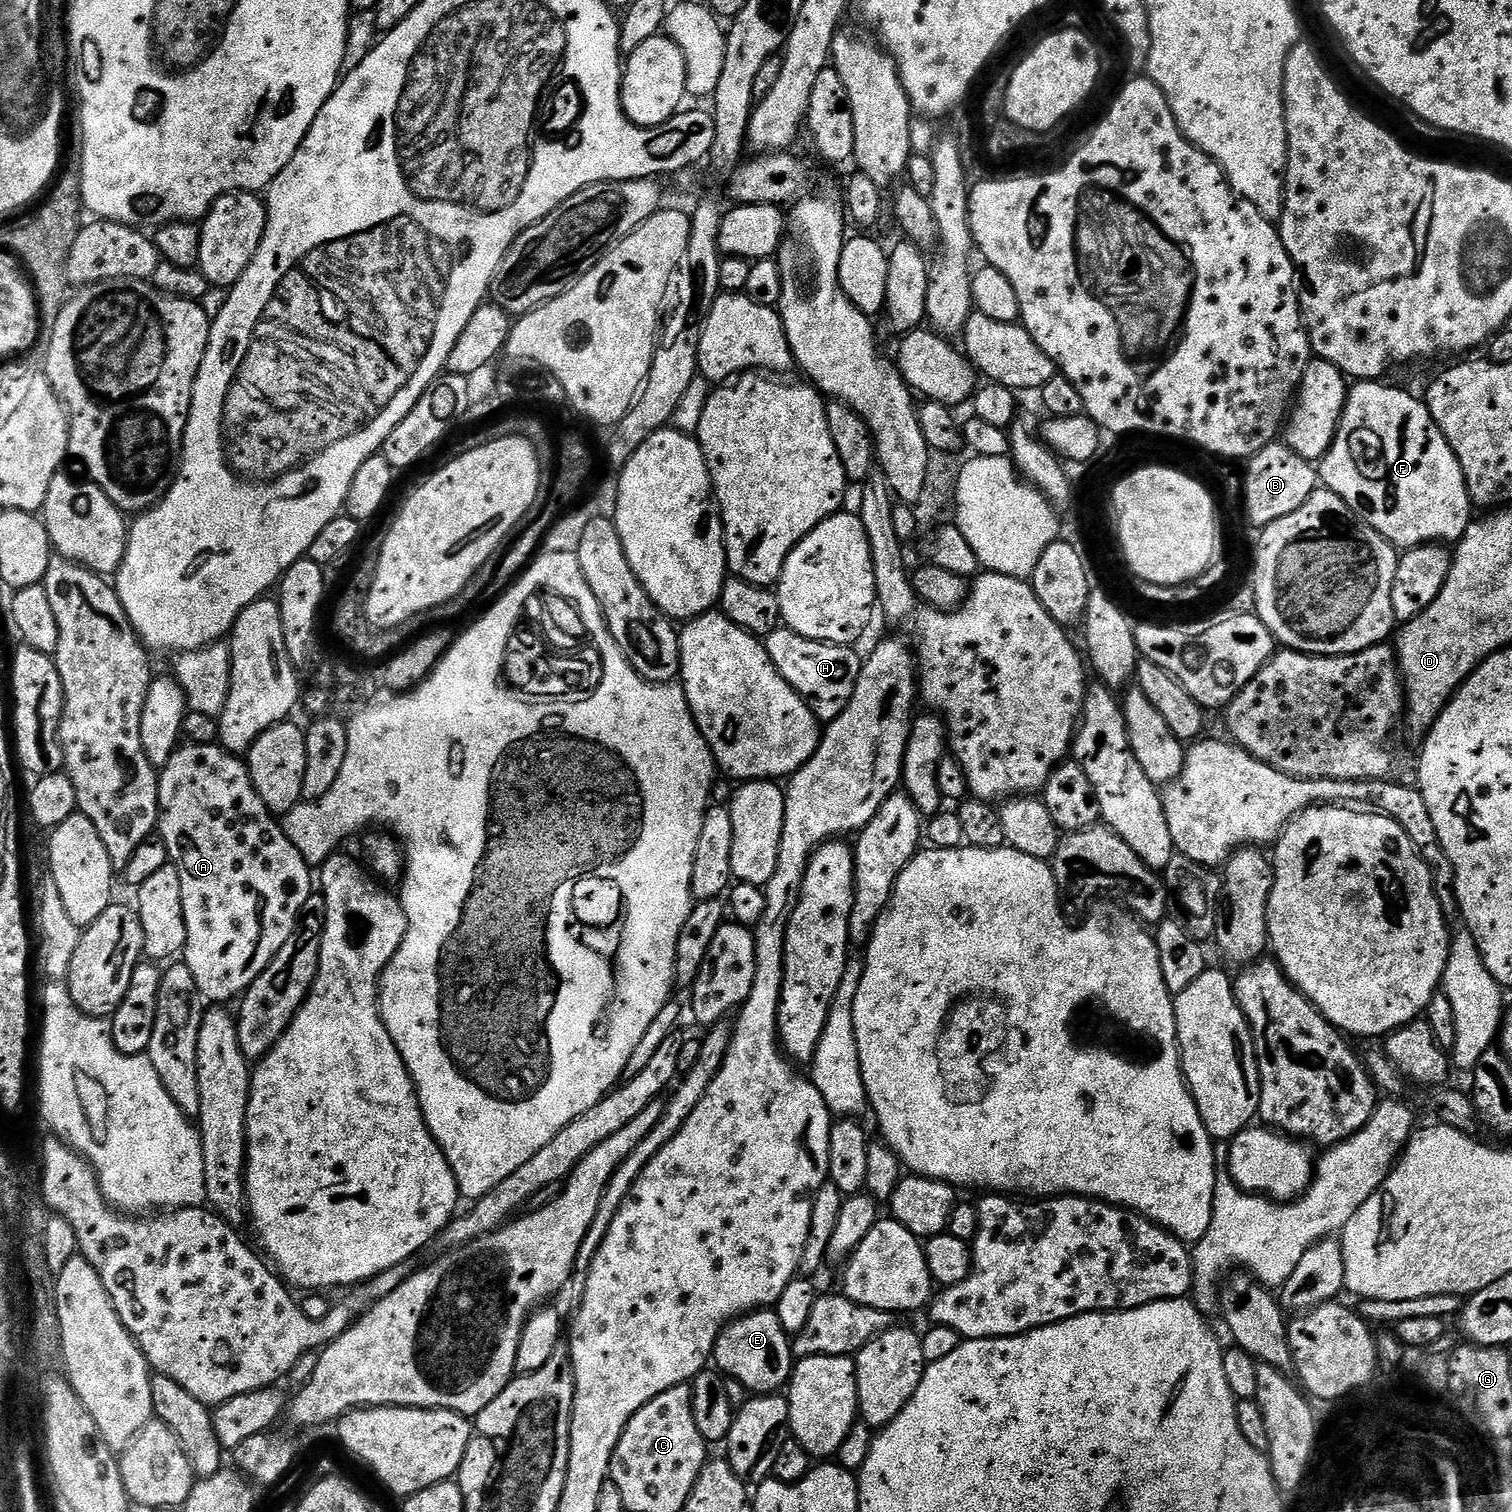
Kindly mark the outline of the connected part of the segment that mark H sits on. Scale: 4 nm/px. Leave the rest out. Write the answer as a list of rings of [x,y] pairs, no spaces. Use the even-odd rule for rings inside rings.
[[[783,626],[766,637],[766,647],[778,674],[782,674],[789,686],[804,699],[817,720],[831,722],[839,718],[858,682],[862,660],[859,655],[856,657],[855,647],[802,638],[802,634],[794,634]]]

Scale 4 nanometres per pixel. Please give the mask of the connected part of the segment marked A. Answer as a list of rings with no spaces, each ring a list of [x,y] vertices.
[[[219,743],[212,744],[188,744],[177,747],[172,757],[166,762],[166,766],[158,772],[158,802],[160,803],[160,815],[158,817],[158,836],[168,852],[170,863],[178,870],[178,882],[180,883],[180,901],[182,902],[182,914],[186,922],[186,942],[182,953],[182,962],[190,970],[190,974],[196,983],[196,992],[204,995],[208,1002],[224,1002],[239,997],[249,986],[266,970],[269,962],[276,957],[278,950],[293,932],[296,931],[296,922],[300,919],[308,903],[308,897],[314,892],[313,869],[302,858],[300,851],[288,841],[283,827],[274,821],[273,813],[262,802],[262,798],[256,792],[252,784],[252,777],[248,775],[248,765],[239,755],[227,752]]]

